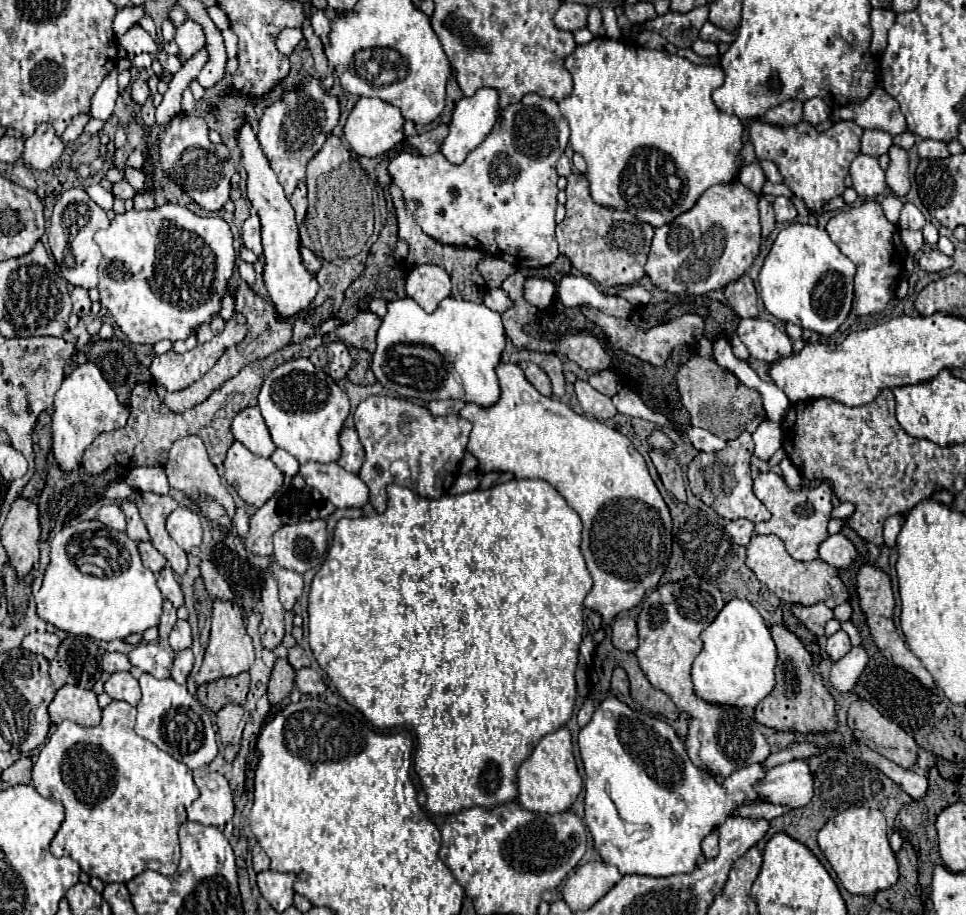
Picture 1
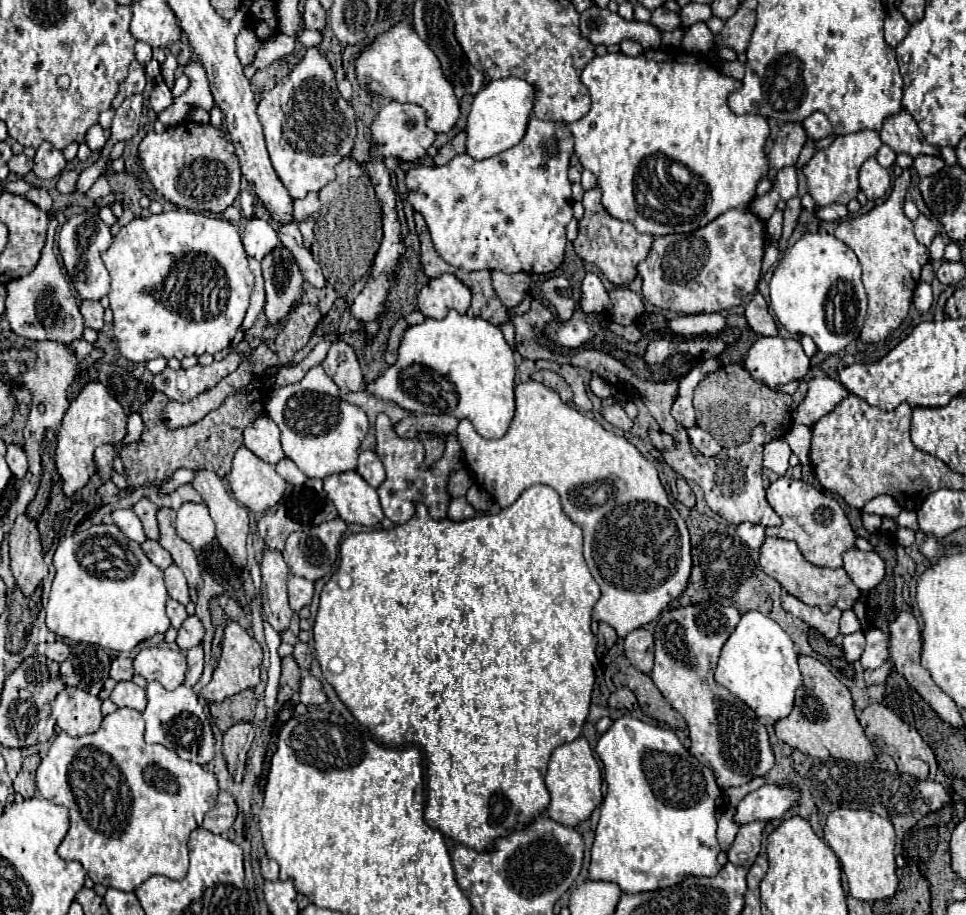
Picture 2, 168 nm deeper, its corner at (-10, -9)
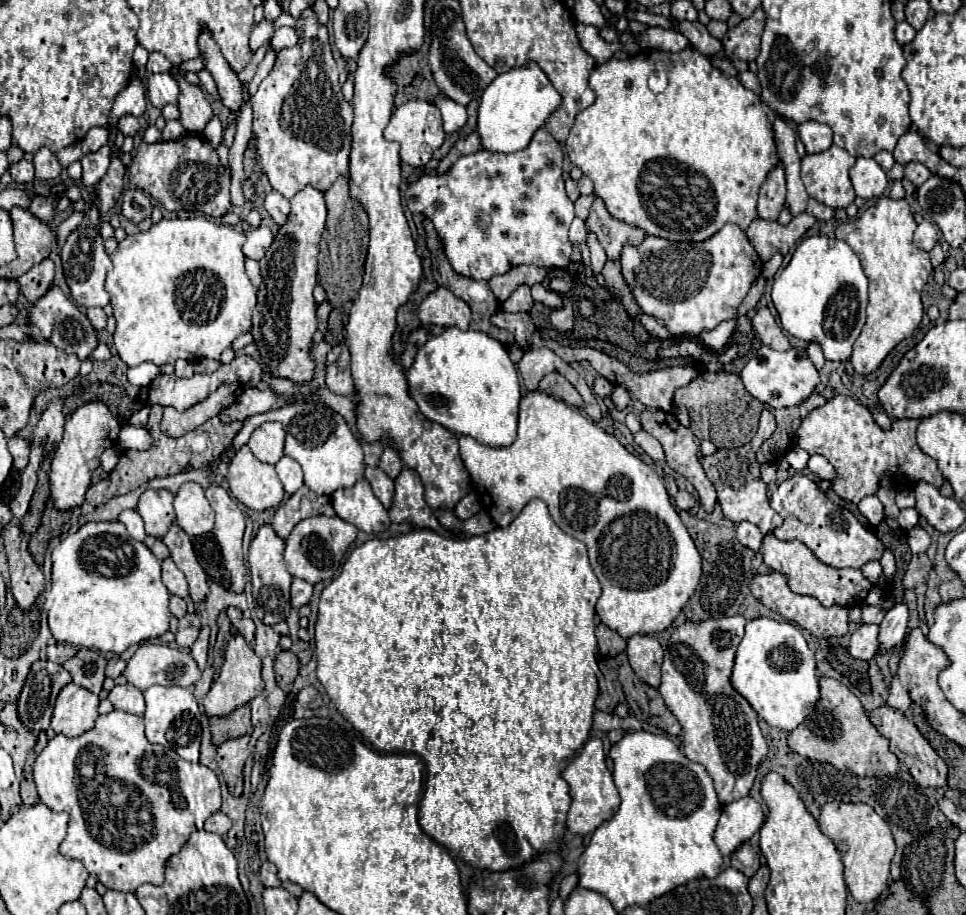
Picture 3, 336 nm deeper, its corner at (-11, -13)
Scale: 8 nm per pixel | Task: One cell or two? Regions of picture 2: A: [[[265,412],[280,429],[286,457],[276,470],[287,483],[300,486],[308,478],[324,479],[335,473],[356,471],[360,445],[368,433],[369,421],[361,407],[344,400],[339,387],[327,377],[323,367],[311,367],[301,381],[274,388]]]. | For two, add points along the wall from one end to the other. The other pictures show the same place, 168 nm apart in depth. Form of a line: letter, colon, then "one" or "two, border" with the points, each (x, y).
A: two, border (286, 457), (298, 467), (307, 478)

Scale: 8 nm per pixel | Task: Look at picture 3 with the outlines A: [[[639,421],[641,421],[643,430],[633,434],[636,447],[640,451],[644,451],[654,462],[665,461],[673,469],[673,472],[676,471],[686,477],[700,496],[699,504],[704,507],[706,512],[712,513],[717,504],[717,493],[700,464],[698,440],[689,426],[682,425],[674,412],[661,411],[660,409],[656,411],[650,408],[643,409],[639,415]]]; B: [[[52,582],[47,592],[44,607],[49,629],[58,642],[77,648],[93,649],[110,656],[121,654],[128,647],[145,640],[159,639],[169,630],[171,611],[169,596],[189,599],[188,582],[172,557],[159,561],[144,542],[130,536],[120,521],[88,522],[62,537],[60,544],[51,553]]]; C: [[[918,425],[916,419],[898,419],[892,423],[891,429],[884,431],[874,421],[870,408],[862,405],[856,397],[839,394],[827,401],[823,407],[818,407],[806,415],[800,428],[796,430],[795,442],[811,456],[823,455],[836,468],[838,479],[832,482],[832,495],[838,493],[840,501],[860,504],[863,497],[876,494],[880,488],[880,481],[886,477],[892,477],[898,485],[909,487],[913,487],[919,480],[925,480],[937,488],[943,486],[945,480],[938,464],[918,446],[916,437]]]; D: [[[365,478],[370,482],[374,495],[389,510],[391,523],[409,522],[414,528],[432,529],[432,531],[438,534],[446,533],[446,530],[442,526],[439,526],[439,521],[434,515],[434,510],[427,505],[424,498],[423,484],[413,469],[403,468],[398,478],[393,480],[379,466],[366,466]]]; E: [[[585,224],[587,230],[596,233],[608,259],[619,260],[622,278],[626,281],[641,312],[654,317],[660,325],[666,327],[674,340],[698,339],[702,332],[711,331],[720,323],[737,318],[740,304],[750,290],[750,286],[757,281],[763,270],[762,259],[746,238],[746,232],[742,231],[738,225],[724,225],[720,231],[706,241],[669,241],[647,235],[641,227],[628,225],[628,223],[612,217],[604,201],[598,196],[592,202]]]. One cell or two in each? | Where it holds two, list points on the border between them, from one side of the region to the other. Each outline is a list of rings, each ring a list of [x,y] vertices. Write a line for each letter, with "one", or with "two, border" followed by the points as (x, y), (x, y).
A: two, border (643, 430), (649, 432), (661, 444), (665, 460)
B: two, border (161, 562), (161, 582), (170, 594)
C: one
D: two, border (395, 480), (394, 494), (389, 510)
E: two, border (646, 233), (640, 242), (627, 243), (619, 252), (619, 259)

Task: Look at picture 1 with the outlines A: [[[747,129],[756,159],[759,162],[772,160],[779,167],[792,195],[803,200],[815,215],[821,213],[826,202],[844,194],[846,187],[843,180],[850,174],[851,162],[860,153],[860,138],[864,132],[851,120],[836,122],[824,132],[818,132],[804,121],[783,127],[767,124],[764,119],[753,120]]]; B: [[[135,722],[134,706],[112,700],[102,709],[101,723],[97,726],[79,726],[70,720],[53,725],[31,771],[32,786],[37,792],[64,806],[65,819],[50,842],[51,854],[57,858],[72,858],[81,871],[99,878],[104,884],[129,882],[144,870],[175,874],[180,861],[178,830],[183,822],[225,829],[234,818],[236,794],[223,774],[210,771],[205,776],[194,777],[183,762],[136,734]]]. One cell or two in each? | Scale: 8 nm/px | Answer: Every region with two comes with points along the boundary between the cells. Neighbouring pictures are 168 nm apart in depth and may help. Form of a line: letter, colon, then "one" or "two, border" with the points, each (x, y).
A: one
B: two, border (194, 777), (194, 784), (199, 794), (185, 809), (188, 820)

